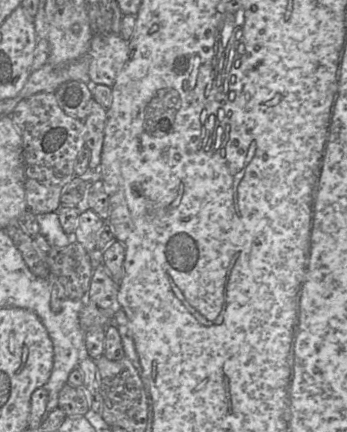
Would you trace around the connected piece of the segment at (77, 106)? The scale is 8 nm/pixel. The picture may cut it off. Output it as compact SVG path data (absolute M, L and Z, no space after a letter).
M69 80L54 91L59 106L69 115L85 120L90 113L93 93L89 85L80 80Z

